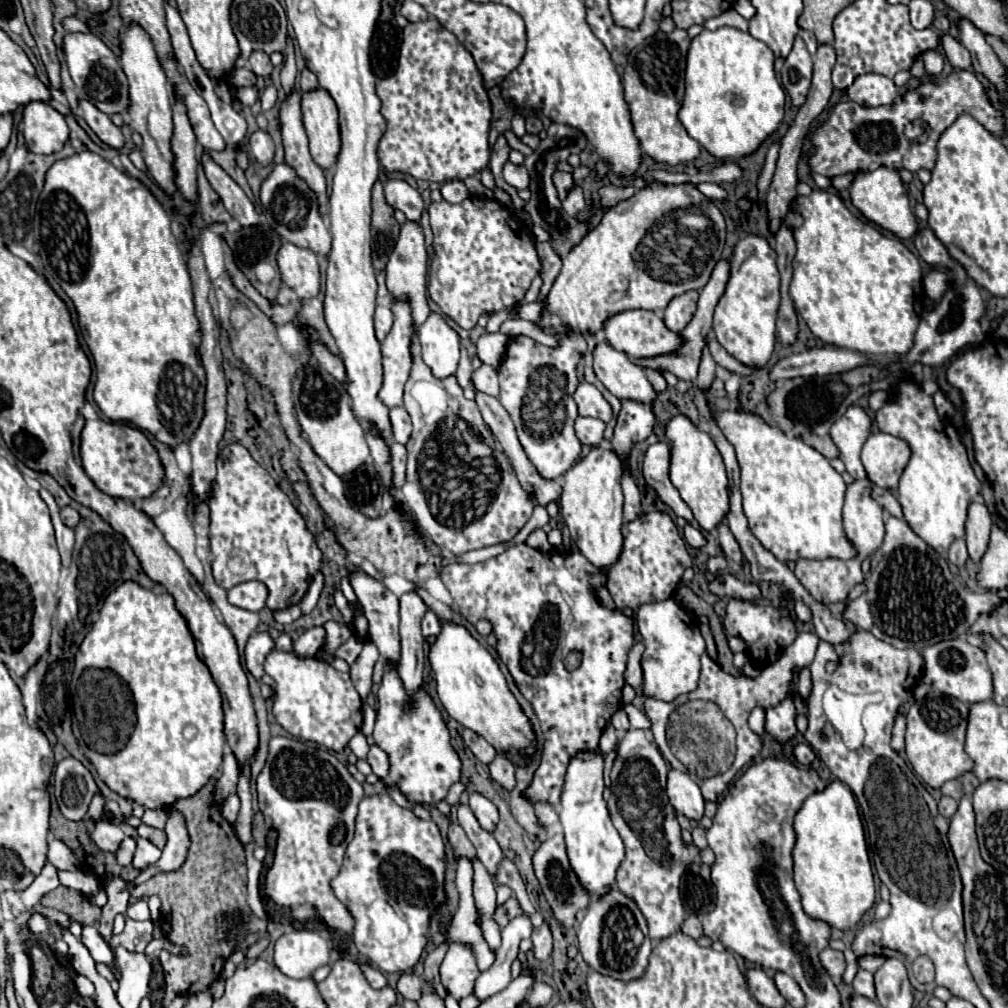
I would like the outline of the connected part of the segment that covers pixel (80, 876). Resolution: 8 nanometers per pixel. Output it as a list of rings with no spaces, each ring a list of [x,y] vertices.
[[[81,870],[61,871],[57,872],[59,876],[59,882],[67,888],[75,888],[79,892],[83,892],[85,896],[95,896],[97,892],[103,890],[103,882],[93,876],[93,874],[87,874],[87,872],[81,872]]]

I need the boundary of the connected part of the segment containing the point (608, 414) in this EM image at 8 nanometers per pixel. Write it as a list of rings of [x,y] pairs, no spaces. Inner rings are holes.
[[[581,382],[573,394],[573,400],[579,408],[579,416],[595,416],[603,420],[605,424],[613,418],[609,402],[603,398],[603,394],[589,382]]]

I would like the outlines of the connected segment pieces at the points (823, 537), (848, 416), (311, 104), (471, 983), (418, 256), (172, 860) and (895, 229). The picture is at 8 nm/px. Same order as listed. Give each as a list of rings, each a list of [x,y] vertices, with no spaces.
[[[725,410],[717,418],[719,428],[725,438],[733,444],[741,468],[741,494],[743,494],[743,512],[749,520],[751,534],[769,550],[779,562],[797,562],[799,558],[809,560],[825,560],[839,558],[849,560],[857,556],[855,546],[845,536],[841,522],[841,508],[845,496],[843,478],[831,468],[829,460],[819,454],[815,448],[807,446],[801,438],[787,438],[779,428],[765,424],[755,414]]]
[[[851,404],[847,412],[831,426],[831,438],[839,448],[839,458],[853,478],[867,478],[859,460],[865,440],[871,436],[871,418],[865,408]]]
[[[323,88],[301,92],[301,114],[313,160],[321,168],[331,168],[341,144],[335,100]]]
[[[451,944],[443,962],[441,962],[441,984],[455,998],[461,1000],[473,994],[479,968],[475,956],[465,944]]]
[[[407,220],[405,224],[401,224],[401,232],[395,244],[395,250],[389,256],[385,274],[387,274],[387,288],[391,296],[407,296],[407,300],[411,300],[411,308],[413,308],[413,316],[415,316],[415,328],[419,328],[427,316],[431,314],[427,298],[425,298],[425,286],[427,286],[429,256],[427,248],[425,248],[425,236],[421,230],[419,222]]]
[[[169,810],[169,820],[165,826],[167,832],[167,844],[163,848],[163,856],[159,858],[159,862],[151,868],[145,868],[135,880],[133,884],[141,884],[147,878],[151,878],[157,872],[169,872],[169,870],[177,870],[187,856],[189,850],[189,836],[187,836],[187,828],[185,828],[185,820],[183,816],[179,816],[179,812]]]
[[[879,168],[875,172],[861,172],[861,174],[857,174],[853,184],[851,184],[851,202],[869,222],[881,226],[883,230],[889,230],[899,240],[913,238],[917,228],[919,228],[917,220],[915,220],[915,216],[911,212],[911,206],[909,206],[907,190],[905,190],[897,170]]]

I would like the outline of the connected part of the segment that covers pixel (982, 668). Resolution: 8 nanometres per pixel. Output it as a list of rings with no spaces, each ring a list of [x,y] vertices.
[[[955,638],[955,640],[943,640],[939,644],[927,646],[921,652],[921,656],[925,660],[925,666],[923,666],[923,682],[925,684],[931,684],[939,692],[953,696],[967,704],[991,700],[991,696],[993,696],[991,670],[987,666],[987,658],[981,648],[971,646],[965,638]]]

